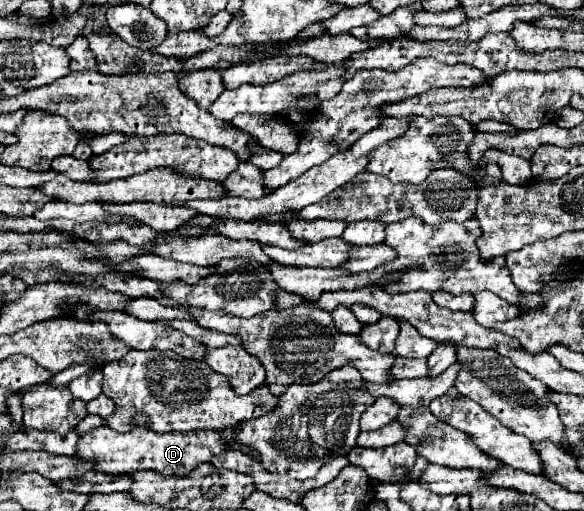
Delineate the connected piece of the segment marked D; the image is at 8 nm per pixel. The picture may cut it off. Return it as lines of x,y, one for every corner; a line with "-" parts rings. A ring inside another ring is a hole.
106,424
78,436
76,458
94,462
96,472
104,474
130,474
136,470
154,470
162,476
186,476
202,462
210,462
210,456
222,452
222,438
216,430
194,430
194,432
170,432
158,436
156,432
146,432
136,428
134,432
114,432

